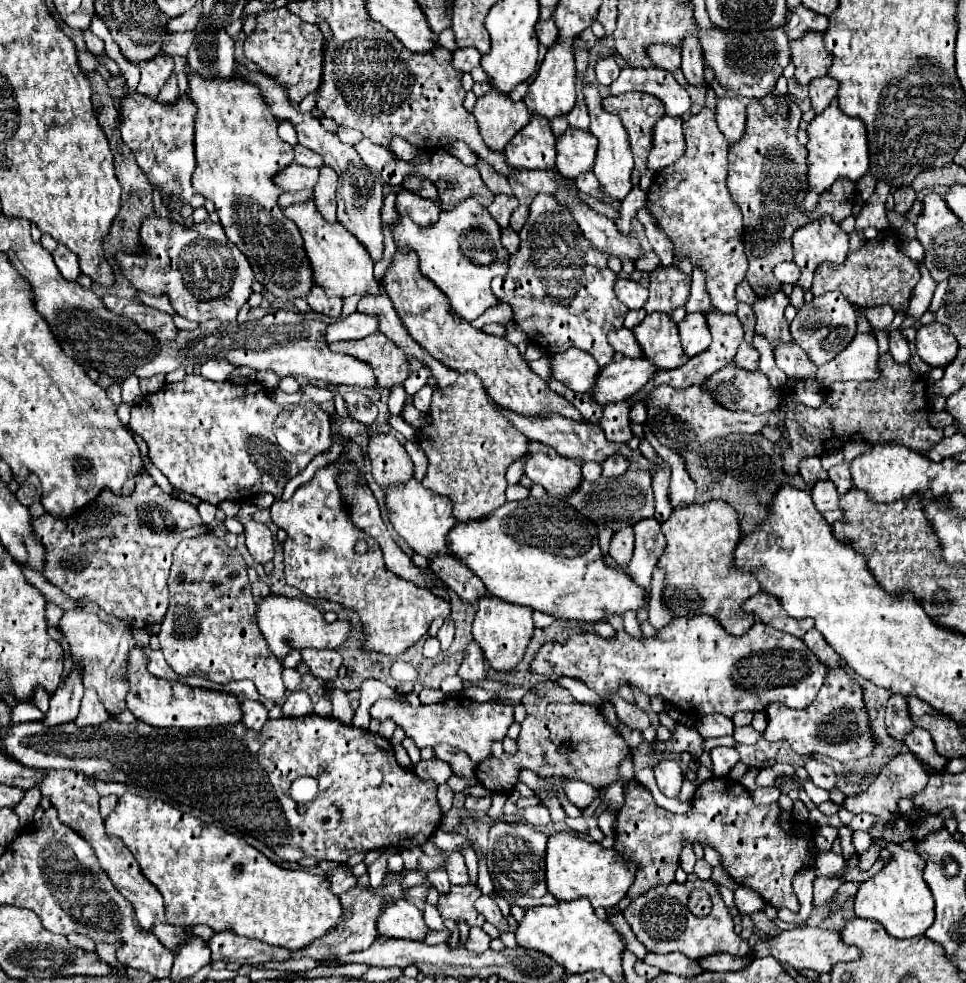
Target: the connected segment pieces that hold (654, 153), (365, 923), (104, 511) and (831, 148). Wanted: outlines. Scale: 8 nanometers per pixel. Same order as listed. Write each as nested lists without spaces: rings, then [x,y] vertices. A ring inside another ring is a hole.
[[[664,116],[654,126],[654,142],[648,156],[648,170],[656,174],[670,164],[674,164],[686,150],[686,140],[682,134],[682,118]]]
[[[396,874],[396,880],[394,882],[386,882],[384,880],[378,888],[374,888],[376,894],[372,894],[370,888],[362,888],[362,886],[354,886],[354,888],[346,890],[340,896],[340,902],[344,904],[344,910],[350,912],[350,918],[338,922],[338,926],[332,928],[326,936],[322,936],[320,940],[314,940],[304,950],[292,952],[290,956],[292,958],[308,956],[308,958],[314,958],[314,960],[322,960],[322,958],[338,958],[338,956],[344,956],[344,954],[350,954],[350,952],[366,950],[374,942],[374,938],[378,934],[376,924],[378,924],[378,914],[382,914],[382,906],[386,906],[386,902],[396,902],[398,898],[404,898],[406,896],[408,890],[402,886],[402,880],[404,880],[404,874]]]
[[[148,472],[138,474],[136,490],[130,496],[118,496],[110,490],[104,490],[90,506],[70,520],[58,520],[50,514],[32,520],[38,538],[46,546],[46,568],[44,578],[58,586],[74,600],[90,600],[106,614],[112,614],[124,622],[130,622],[134,628],[146,628],[156,622],[162,622],[168,608],[168,572],[172,564],[172,550],[184,540],[208,532],[208,526],[202,522],[198,508],[186,500],[178,500],[152,480]]]
[[[834,98],[834,102],[830,102],[830,106],[808,124],[808,136],[810,142],[806,144],[806,148],[808,148],[810,192],[804,200],[804,208],[806,212],[812,212],[818,204],[818,194],[828,190],[836,178],[848,178],[854,182],[862,178],[870,168],[870,154],[868,154],[868,138],[866,138],[864,122],[860,118],[844,116],[840,112],[838,98]]]

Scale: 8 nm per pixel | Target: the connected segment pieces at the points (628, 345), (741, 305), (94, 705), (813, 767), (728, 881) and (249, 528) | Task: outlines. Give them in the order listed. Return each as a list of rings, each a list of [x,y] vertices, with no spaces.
[[[620,328],[620,330],[610,330],[608,342],[616,352],[620,352],[626,358],[642,358],[642,348],[636,344],[636,338],[630,328]]]
[[[738,302],[736,316],[738,316],[738,320],[742,322],[742,326],[744,326],[744,330],[746,330],[746,342],[750,342],[750,344],[752,344],[754,324],[756,324],[756,318],[754,318],[754,312],[752,312],[752,306],[750,306],[750,304],[746,304],[746,302]]]
[[[85,690],[80,706],[80,714],[74,720],[76,726],[100,726],[108,720],[108,712],[102,708],[94,690]]]
[[[810,758],[810,760],[806,760],[804,768],[806,768],[810,780],[812,780],[816,786],[820,786],[820,788],[824,788],[824,790],[836,788],[836,774],[834,774],[832,766],[828,766],[828,764],[824,764],[824,762],[816,760],[816,758]]]
[[[716,866],[716,868],[712,870],[712,880],[714,880],[714,882],[724,884],[724,886],[726,886],[726,888],[730,888],[730,890],[734,890],[734,886],[736,886],[736,884],[734,884],[734,880],[726,874],[726,870],[724,870],[722,866]]]
[[[242,510],[238,512],[238,520],[244,524],[244,534],[246,534],[246,546],[252,558],[260,564],[266,564],[274,556],[274,538],[272,532],[266,524],[252,520],[248,514],[244,516]]]

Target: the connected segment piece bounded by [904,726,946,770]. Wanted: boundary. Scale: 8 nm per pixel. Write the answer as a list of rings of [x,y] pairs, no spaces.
[[[918,726],[906,734],[904,738],[904,746],[914,752],[920,760],[924,760],[930,768],[934,770],[942,770],[946,766],[946,758],[942,758],[936,748],[934,748],[934,742],[930,738],[930,732],[928,730],[918,730]]]

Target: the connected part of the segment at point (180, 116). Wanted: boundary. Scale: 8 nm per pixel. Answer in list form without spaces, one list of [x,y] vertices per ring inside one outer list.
[[[188,90],[184,98],[176,98],[166,106],[162,106],[156,98],[146,98],[138,92],[128,94],[122,100],[122,112],[120,112],[122,140],[138,158],[138,166],[146,174],[148,182],[160,190],[162,198],[168,200],[168,208],[172,212],[180,212],[184,206],[192,208],[204,206],[204,198],[196,194],[190,184],[190,176],[196,168],[194,118],[196,118],[196,106],[192,98],[188,98]]]

